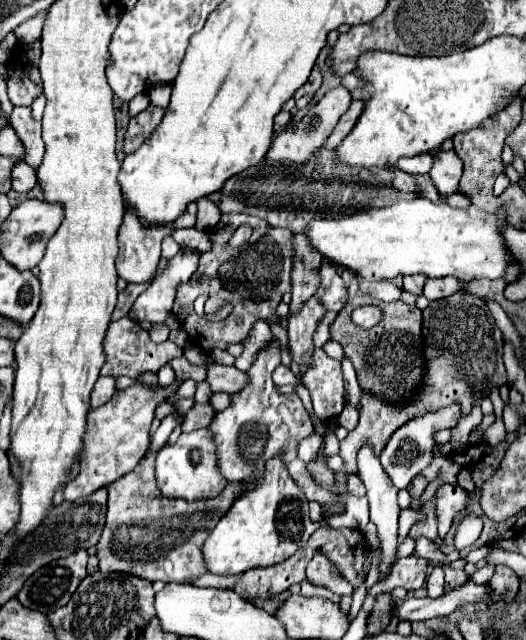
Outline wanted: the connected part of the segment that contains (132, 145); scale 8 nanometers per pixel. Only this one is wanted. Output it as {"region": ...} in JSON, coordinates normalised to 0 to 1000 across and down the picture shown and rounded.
{"region":[[[285,164],[270,177],[262,177],[259,186],[251,183],[247,192],[243,192],[243,205],[240,205],[240,214],[236,214],[232,236],[240,242],[255,239],[281,217],[281,211],[297,202],[297,195],[308,189],[308,180],[312,180],[312,170]]]}

